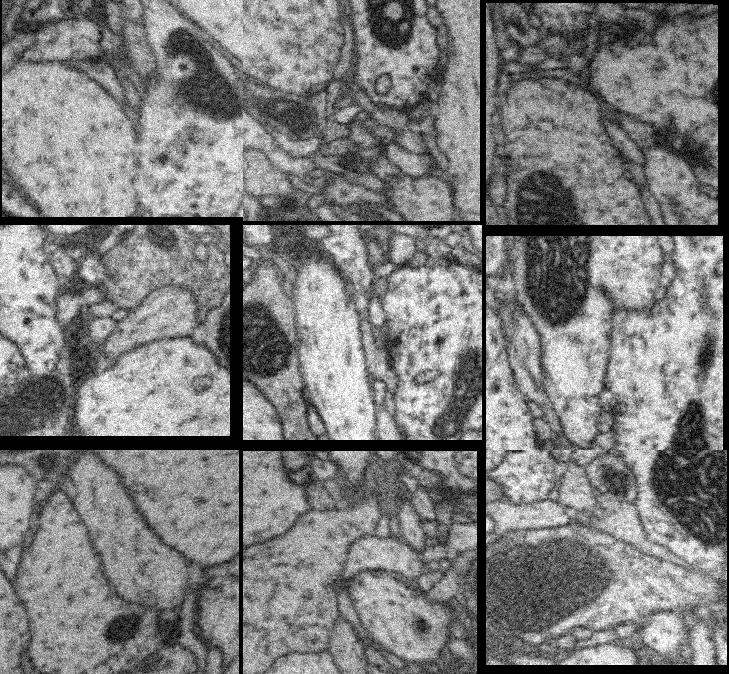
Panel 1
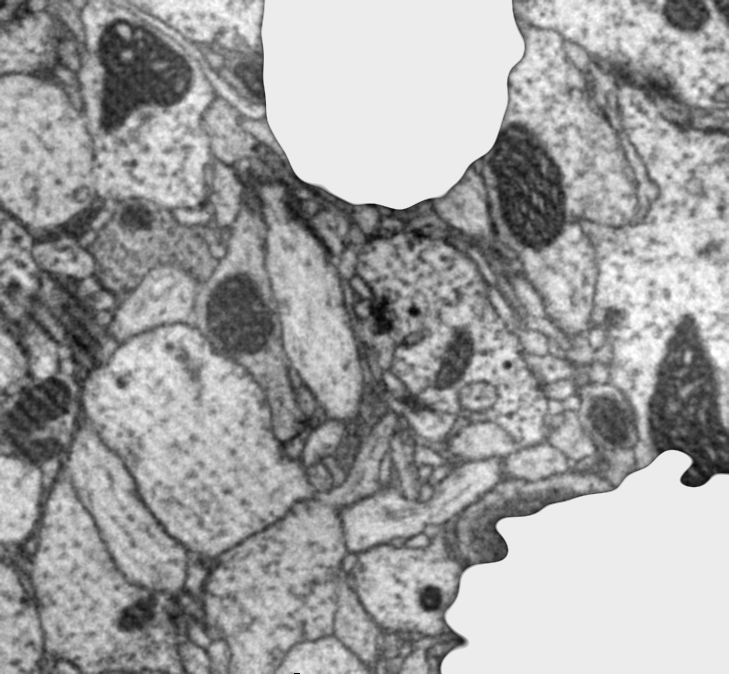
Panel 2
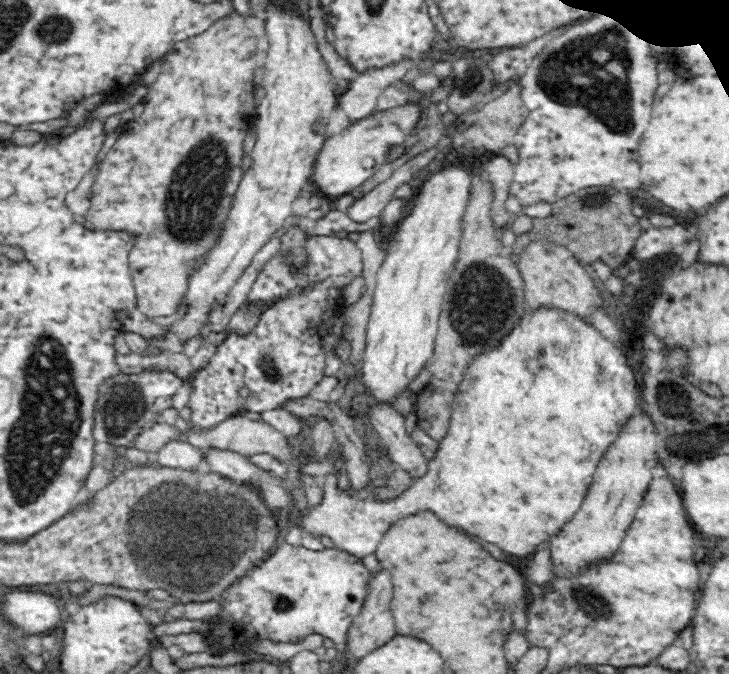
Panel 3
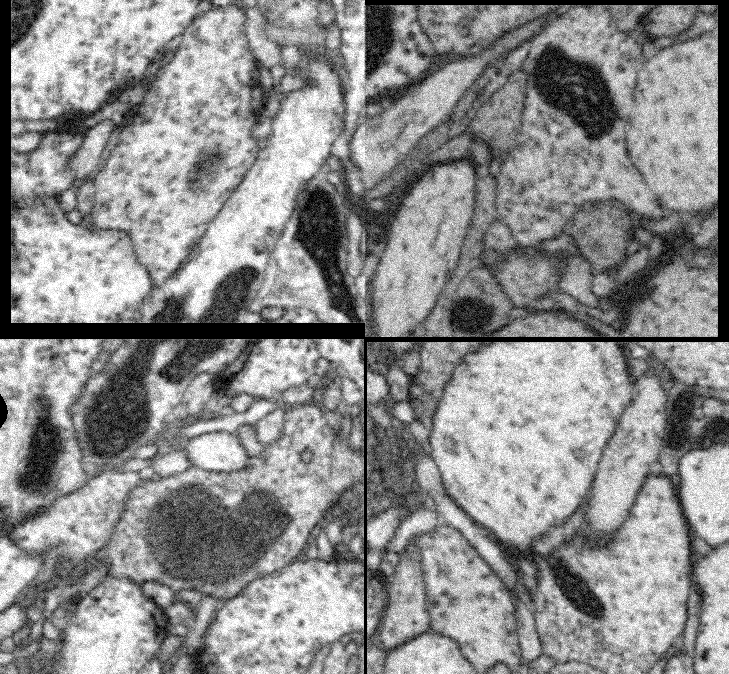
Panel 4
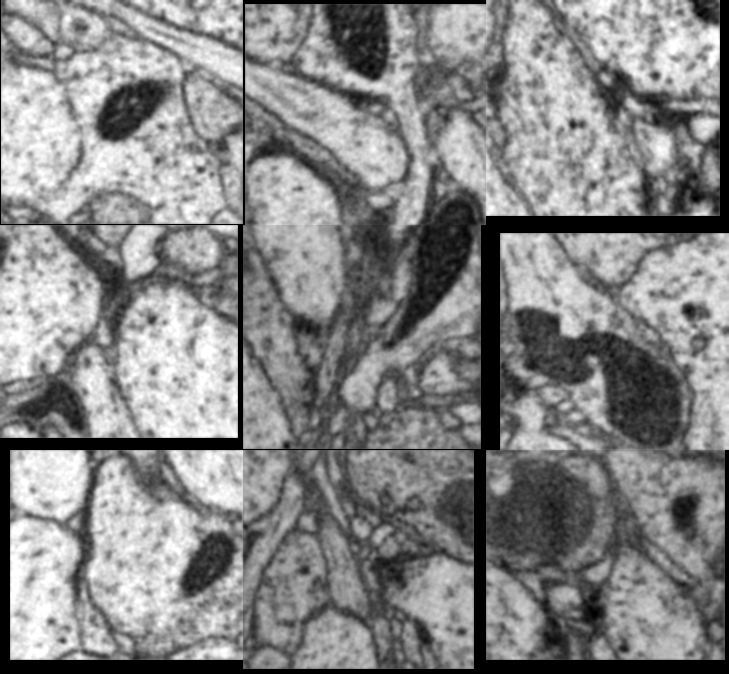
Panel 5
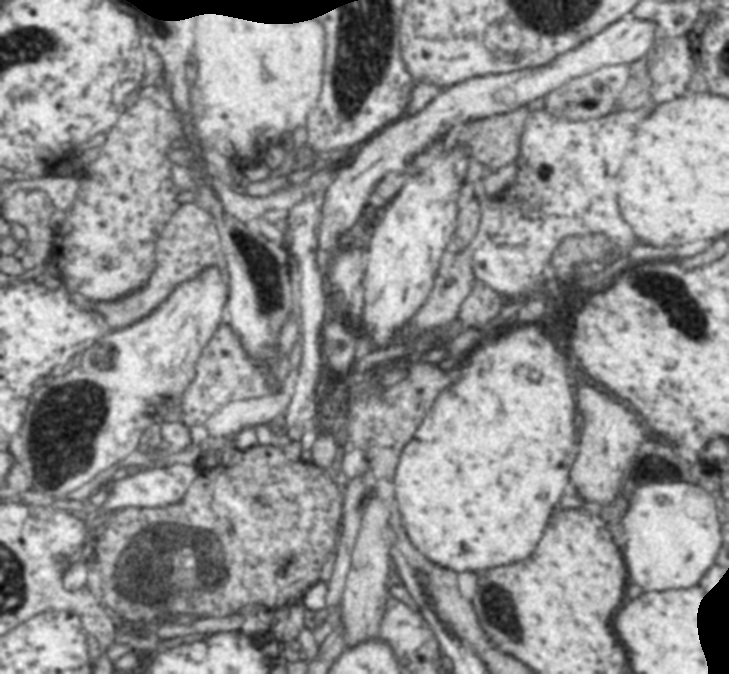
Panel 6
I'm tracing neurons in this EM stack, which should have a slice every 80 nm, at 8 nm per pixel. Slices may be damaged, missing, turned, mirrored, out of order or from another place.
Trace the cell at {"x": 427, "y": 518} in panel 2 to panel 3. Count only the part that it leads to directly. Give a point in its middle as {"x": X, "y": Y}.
{"x": 520, "y": 446}

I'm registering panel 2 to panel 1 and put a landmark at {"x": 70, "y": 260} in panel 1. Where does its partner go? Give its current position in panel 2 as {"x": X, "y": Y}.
{"x": 54, "y": 255}

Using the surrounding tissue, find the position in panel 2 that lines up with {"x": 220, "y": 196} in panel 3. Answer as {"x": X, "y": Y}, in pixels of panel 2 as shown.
{"x": 506, "y": 191}

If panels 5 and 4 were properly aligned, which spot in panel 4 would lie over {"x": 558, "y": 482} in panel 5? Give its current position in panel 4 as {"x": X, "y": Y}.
{"x": 178, "y": 503}

